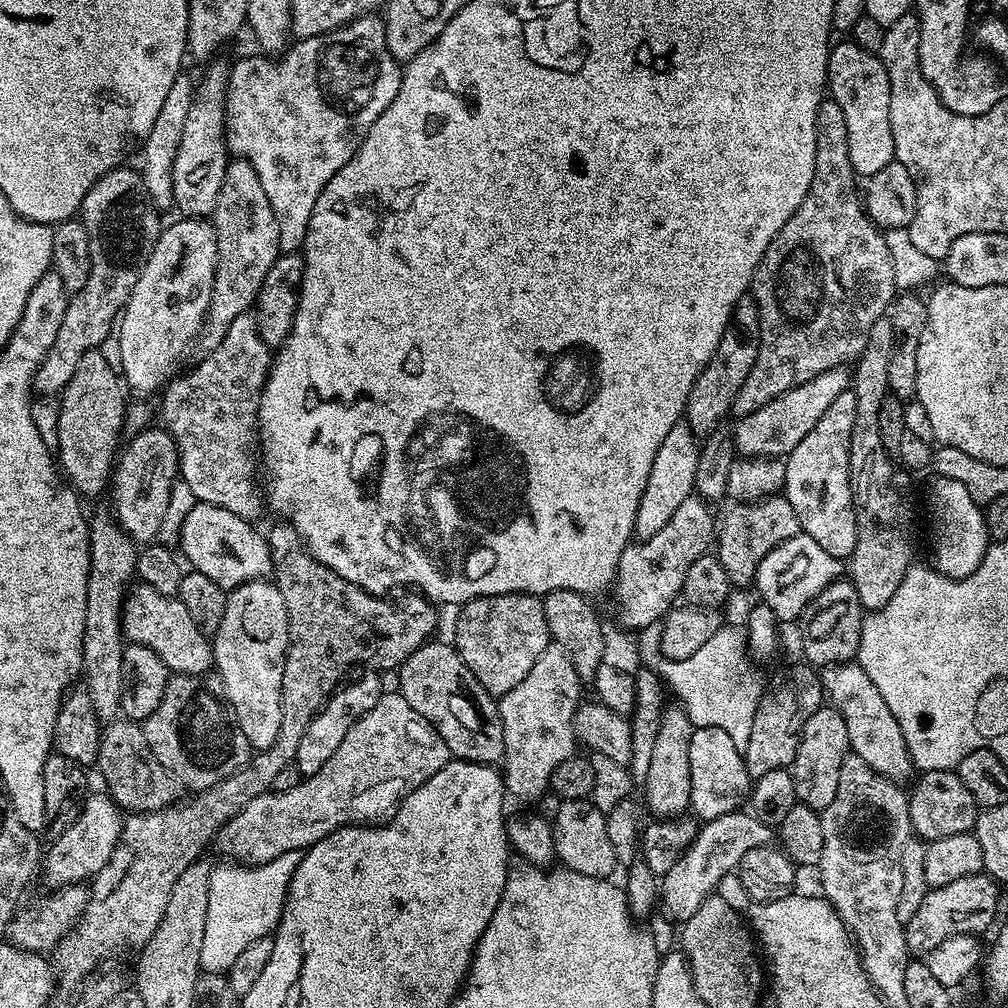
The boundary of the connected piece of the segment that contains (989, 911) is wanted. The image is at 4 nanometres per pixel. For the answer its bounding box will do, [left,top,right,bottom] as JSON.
[904,874,1001,954]

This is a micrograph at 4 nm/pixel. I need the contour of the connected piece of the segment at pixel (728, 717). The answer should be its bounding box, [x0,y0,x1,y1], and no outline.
[659,626,766,752]

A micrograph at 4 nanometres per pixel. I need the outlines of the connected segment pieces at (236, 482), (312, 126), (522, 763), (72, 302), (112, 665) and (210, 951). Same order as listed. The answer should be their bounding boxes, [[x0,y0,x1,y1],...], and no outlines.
[[160,312,272,522],[224,14,402,253],[498,642,582,801],[32,167,162,397],[82,511,137,722],[201,851,303,970]]

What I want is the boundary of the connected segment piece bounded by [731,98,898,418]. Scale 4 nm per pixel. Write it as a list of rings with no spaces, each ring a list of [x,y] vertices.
[[[825,98],[818,106],[816,169],[810,190],[806,198],[802,198],[802,206],[794,210],[790,222],[786,222],[770,246],[766,246],[766,254],[762,254],[752,276],[750,295],[760,315],[760,349],[750,374],[746,374],[746,382],[742,382],[742,390],[738,390],[738,398],[732,403],[733,417],[750,414],[778,398],[778,394],[802,382],[810,382],[810,378],[826,370],[855,361],[866,346],[870,326],[887,313],[897,295],[898,277],[891,265],[884,232],[865,212],[856,183],[858,177],[850,162],[846,138],[846,114],[842,114],[842,106],[838,106],[836,100]]]

